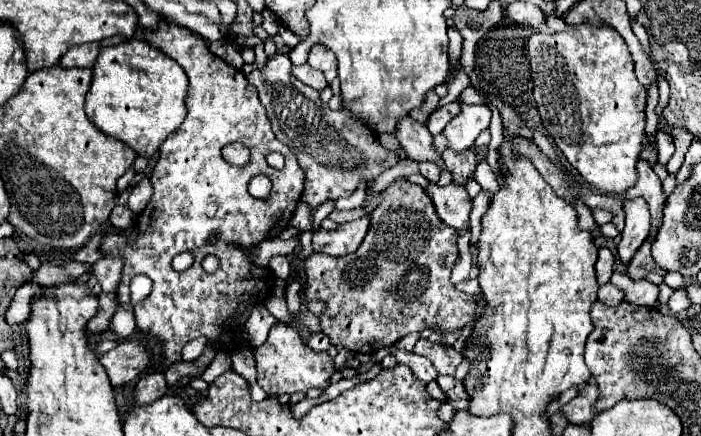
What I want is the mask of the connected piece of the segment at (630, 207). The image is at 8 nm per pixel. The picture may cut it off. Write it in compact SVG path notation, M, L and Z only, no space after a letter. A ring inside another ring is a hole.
M626 198L624 214L626 214L626 226L622 230L622 242L618 244L618 256L622 262L628 262L650 232L648 204L644 202L644 198L634 198L634 200Z

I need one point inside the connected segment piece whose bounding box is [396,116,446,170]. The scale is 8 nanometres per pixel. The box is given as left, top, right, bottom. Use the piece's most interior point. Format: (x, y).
(415, 138)

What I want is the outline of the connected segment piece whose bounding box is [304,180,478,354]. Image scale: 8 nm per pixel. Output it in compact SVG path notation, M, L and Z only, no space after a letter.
M396 180L384 190L384 202L372 212L370 218L370 230L356 252L344 254L340 258L312 254L304 262L304 294L308 300L320 298L326 302L326 310L320 316L320 322L322 332L330 338L330 342L352 352L374 354L380 348L396 344L410 332L424 330L424 326L442 326L446 332L452 332L458 326L470 324L478 302L474 296L456 290L456 286L450 282L450 270L458 256L458 232L440 222L428 192L408 180Z

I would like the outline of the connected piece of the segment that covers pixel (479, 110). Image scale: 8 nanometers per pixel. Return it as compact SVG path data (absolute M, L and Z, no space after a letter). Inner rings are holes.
M460 104L460 106L460 114L444 128L448 146L454 150L464 150L472 146L478 134L490 126L492 118L492 112L486 104Z

